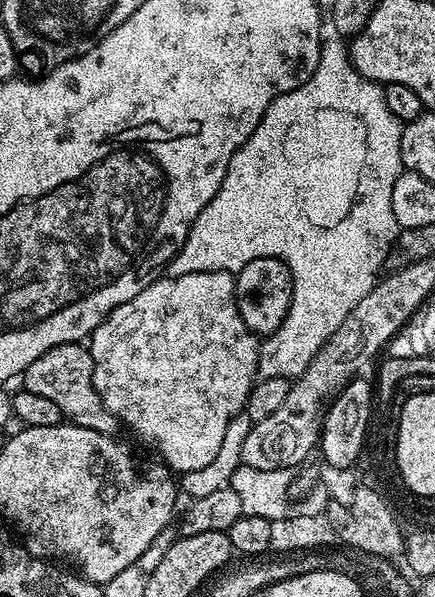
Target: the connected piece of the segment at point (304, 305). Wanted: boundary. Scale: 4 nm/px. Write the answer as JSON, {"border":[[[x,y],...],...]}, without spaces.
{"border":[[[335,39],[323,41],[318,66],[305,84],[274,98],[274,102],[270,102],[254,134],[250,134],[248,141],[230,158],[226,178],[222,178],[222,186],[218,186],[218,194],[214,194],[214,198],[210,198],[210,202],[200,211],[198,218],[194,218],[188,236],[180,246],[180,251],[166,265],[168,276],[181,276],[191,272],[231,272],[235,274],[242,266],[246,266],[246,262],[254,262],[254,258],[278,258],[286,265],[292,275],[292,301],[288,316],[282,322],[280,329],[260,344],[260,357],[256,370],[263,379],[286,378],[291,382],[304,373],[310,366],[310,362],[314,362],[318,350],[322,350],[322,346],[334,334],[334,330],[338,330],[338,326],[346,322],[350,310],[354,310],[354,306],[358,306],[358,302],[362,302],[362,298],[366,298],[366,294],[374,290],[377,279],[381,275],[380,267],[382,269],[385,267],[388,252],[392,249],[397,232],[400,231],[398,222],[394,218],[394,206],[390,206],[390,198],[394,194],[394,182],[398,182],[402,171],[400,162],[402,122],[394,118],[394,114],[390,114],[390,106],[386,106],[383,87],[375,80],[367,80],[365,76],[358,74],[358,70],[352,64],[349,45],[343,39]]]}

